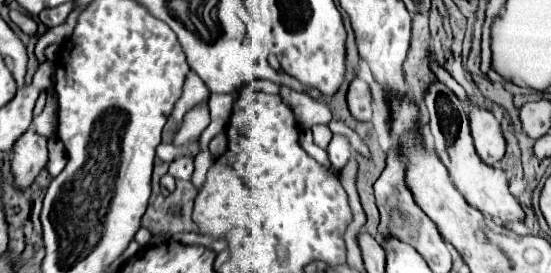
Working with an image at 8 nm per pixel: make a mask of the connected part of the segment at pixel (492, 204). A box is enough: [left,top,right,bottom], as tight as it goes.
[424,83,524,221]

